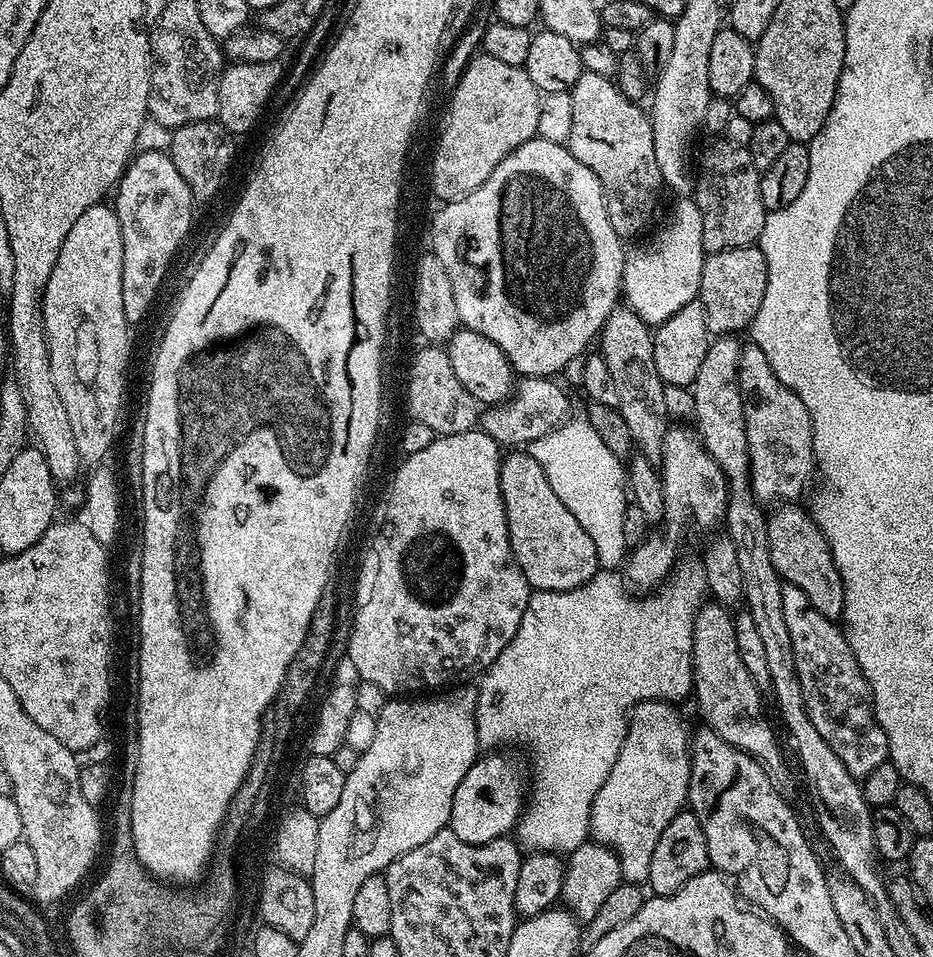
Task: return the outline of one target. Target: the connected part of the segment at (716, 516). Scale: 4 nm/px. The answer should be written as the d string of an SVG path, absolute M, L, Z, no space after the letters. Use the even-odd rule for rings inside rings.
M669 427L666 438L662 442L662 454L658 471L664 485L664 516L684 516L684 512L696 512L692 521L697 529L712 528L724 519L724 511L728 508L728 480L722 474L718 462L710 458L710 454L700 443L691 427ZM688 427L688 428L684 428Z

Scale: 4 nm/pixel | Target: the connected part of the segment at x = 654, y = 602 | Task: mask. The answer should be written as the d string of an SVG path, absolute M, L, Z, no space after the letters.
M686 552L677 559L675 569L668 579L651 594L645 595L648 596L645 600L635 600L634 597L628 596L629 589L626 587L625 581L612 570L597 572L594 578L590 578L590 582L586 582L574 590L562 590L561 592L533 591L528 597L528 605L522 614L522 622L518 626L514 638L510 638L510 642L502 650L502 654L498 654L498 658L494 658L494 662L489 666L488 671L479 677L476 694L476 737L480 743L480 748L500 750L503 749L500 748L503 744L512 744L517 740L518 743L525 744L532 751L530 795L527 797L524 811L520 814L520 822L514 829L519 843L525 849L531 850L533 853L567 854L586 843L590 836L590 814L594 806L594 798L598 794L598 790L602 790L602 782L606 782L606 774L610 774L610 770L614 770L614 762L618 762L618 750L622 750L622 742L626 738L630 710L644 700L680 702L680 699L687 692L689 695L693 691L692 639L694 638L694 618L708 592L708 583L706 582L703 559L697 553L695 556L692 552Z

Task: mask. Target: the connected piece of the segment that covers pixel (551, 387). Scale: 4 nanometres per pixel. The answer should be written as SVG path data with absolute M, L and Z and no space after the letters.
M526 376L502 404L485 407L482 412L482 430L490 434L501 446L527 446L538 438L550 434L569 419L568 396L556 385L555 379L546 376Z

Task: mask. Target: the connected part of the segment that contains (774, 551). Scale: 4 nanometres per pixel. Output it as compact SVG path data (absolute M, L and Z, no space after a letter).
M804 509L800 516L775 516L770 512L765 519L765 524L770 560L778 570L781 579L787 584L798 586L811 600L820 599L824 588L824 573L833 573L838 566L833 562L829 544L811 517L811 513Z

